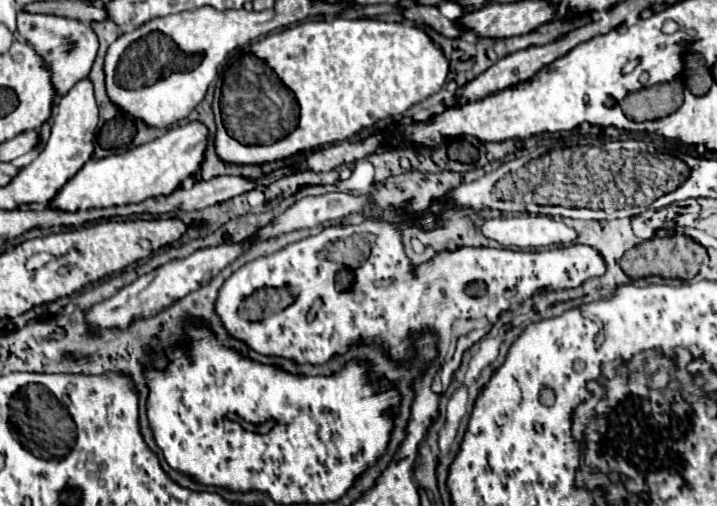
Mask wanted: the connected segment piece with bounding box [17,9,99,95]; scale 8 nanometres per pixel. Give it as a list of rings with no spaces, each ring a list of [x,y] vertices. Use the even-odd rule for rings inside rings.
[[[21,9],[17,13],[17,29],[23,33],[23,39],[35,47],[39,55],[45,55],[45,59],[49,59],[49,67],[53,67],[53,85],[57,87],[59,95],[65,95],[77,81],[89,75],[99,45],[95,33],[81,21],[57,15],[29,13]]]

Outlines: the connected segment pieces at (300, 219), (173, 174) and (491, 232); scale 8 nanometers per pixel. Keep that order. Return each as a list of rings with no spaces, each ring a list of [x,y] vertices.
[[[327,193],[321,197],[305,197],[289,207],[273,225],[259,231],[259,239],[277,237],[303,227],[315,227],[323,221],[331,221],[355,211],[361,211],[367,197],[353,197],[347,193]]]
[[[191,121],[187,125],[173,127],[165,135],[145,145],[137,145],[121,155],[109,155],[103,159],[93,157],[57,193],[57,199],[51,201],[51,207],[61,211],[77,211],[77,209],[91,209],[91,207],[141,203],[147,197],[171,195],[183,181],[191,179],[199,171],[205,159],[207,137],[209,137],[209,129],[201,121]]]
[[[501,215],[499,219],[485,221],[481,231],[507,249],[513,249],[513,245],[519,249],[569,245],[577,239],[575,229],[543,215]]]

